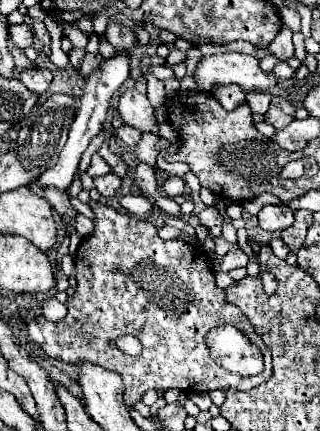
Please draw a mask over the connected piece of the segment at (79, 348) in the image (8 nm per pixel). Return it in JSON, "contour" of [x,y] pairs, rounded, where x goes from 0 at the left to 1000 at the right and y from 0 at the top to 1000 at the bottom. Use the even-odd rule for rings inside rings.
{"contour":[[[306,466],[275,471],[300,499],[294,508],[294,536],[288,545],[263,550],[231,606],[238,606],[238,652],[244,671],[213,694],[213,731],[188,749],[163,749],[138,735],[113,735],[88,754],[94,782],[138,810],[138,819],[163,833],[188,833],[194,842],[250,847],[250,842],[288,842],[313,847],[325,856],[363,861],[388,884],[388,935],[413,944],[444,926],[444,916],[469,903],[575,903],[594,912],[644,912],[669,903],[744,903],[744,907],[781,907],[788,898],[825,889],[850,870],[850,824],[838,800],[819,791],[819,782],[794,768],[775,735],[738,712],[713,708],[700,694],[700,671],[675,666],[669,633],[656,619],[656,596],[638,596],[638,582],[625,573],[588,568],[563,555],[513,559],[494,550],[488,527],[469,513],[444,513],[431,503],[369,494],[350,480],[331,480]],[[725,749],[744,763],[756,763],[794,800],[813,805],[831,833],[831,852],[813,870],[794,875],[750,875],[706,856],[694,856],[681,842],[669,842],[656,810],[644,800],[644,777],[656,763],[675,763],[681,754]],[[413,777],[444,796],[444,819],[425,828],[394,824],[363,805],[363,787]]]}

